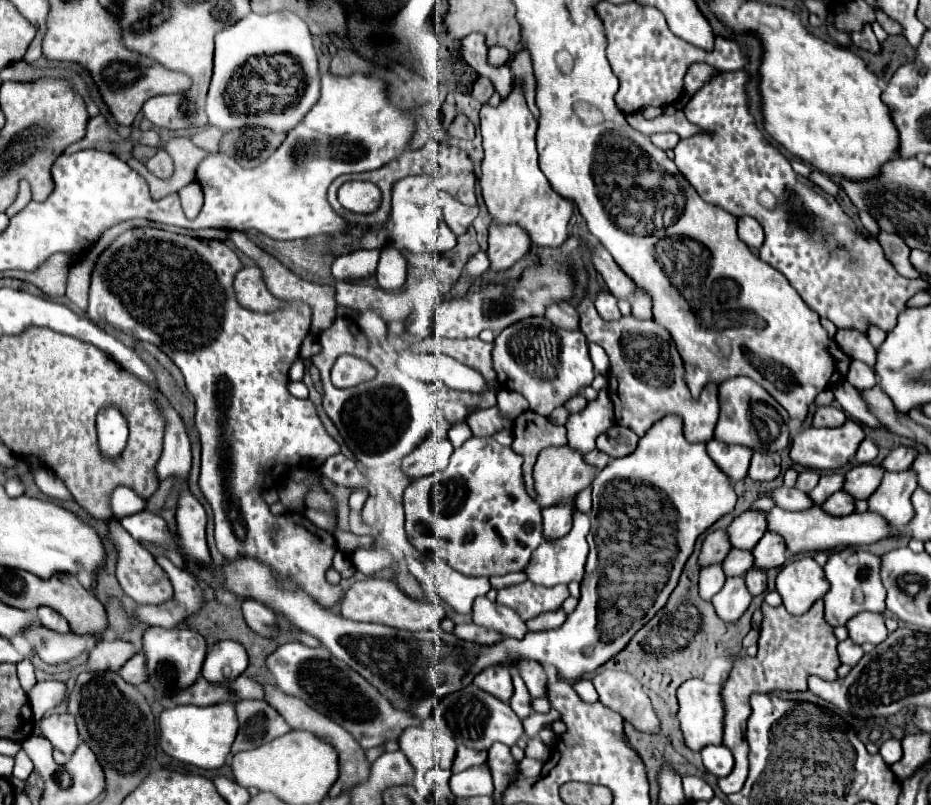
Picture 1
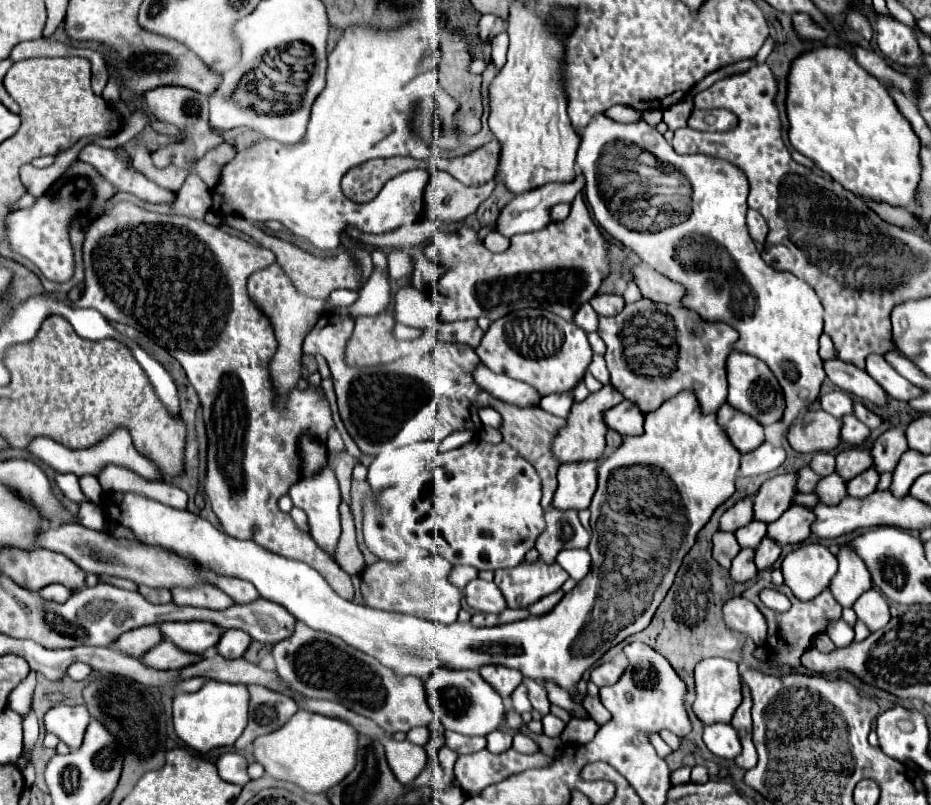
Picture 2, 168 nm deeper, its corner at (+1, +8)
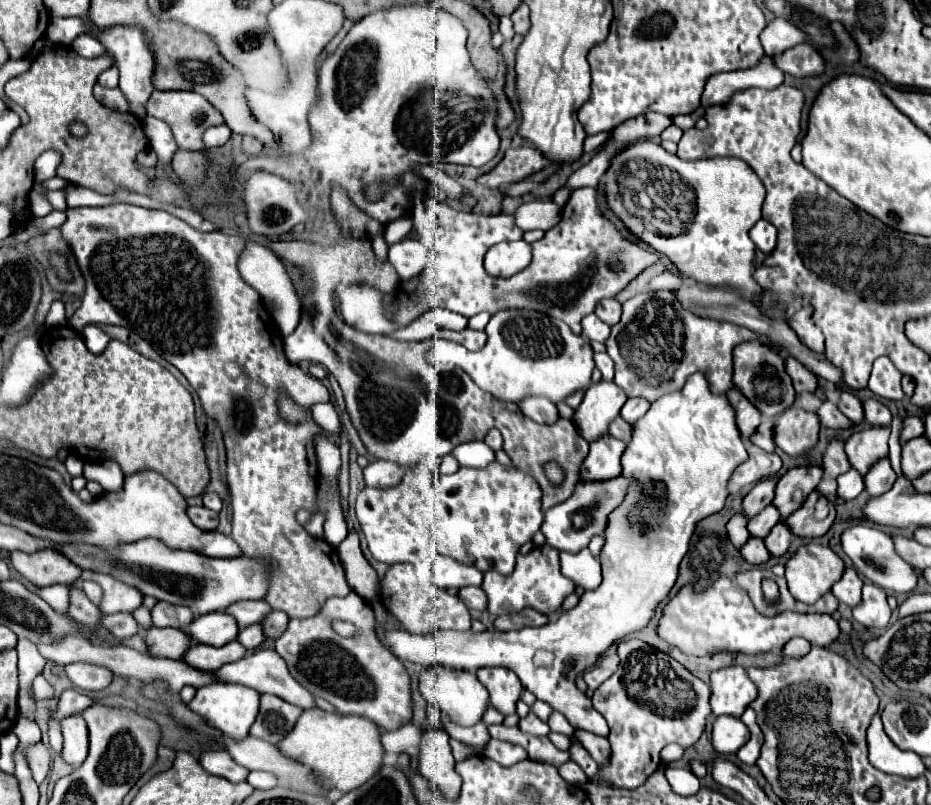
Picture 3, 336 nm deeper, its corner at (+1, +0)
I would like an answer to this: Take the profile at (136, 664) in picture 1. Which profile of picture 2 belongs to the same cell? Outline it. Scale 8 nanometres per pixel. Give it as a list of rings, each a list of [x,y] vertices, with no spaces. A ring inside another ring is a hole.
[[[163,641],[157,647],[153,647],[149,653],[145,653],[145,657],[141,657],[139,661],[143,661],[143,665],[147,663],[147,667],[155,667],[155,669],[181,669],[187,667],[191,663],[197,663],[199,659],[203,659],[203,655],[189,655],[187,651],[181,651],[179,647],[173,647],[173,643]]]

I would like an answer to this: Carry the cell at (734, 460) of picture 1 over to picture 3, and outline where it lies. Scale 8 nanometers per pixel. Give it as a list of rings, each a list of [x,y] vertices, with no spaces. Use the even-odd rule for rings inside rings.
[[[733,387],[727,395],[731,407],[735,409],[735,415],[737,415],[737,429],[741,433],[741,439],[745,443],[749,443],[749,437],[755,433],[755,429],[759,427],[761,423],[761,413]]]

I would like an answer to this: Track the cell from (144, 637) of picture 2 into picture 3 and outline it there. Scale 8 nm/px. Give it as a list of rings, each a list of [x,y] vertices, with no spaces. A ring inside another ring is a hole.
[[[151,627],[143,635],[143,641],[147,645],[147,653],[151,657],[161,657],[161,659],[181,659],[185,647],[191,645],[191,639],[187,639],[187,635],[181,629]]]

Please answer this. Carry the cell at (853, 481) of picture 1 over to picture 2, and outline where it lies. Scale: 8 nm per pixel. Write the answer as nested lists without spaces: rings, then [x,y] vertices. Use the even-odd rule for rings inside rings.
[[[895,425],[891,429],[887,429],[883,435],[879,435],[879,439],[873,445],[873,467],[879,473],[885,471],[893,471],[893,467],[897,467],[899,457],[907,451],[907,439],[905,439],[905,427]]]

